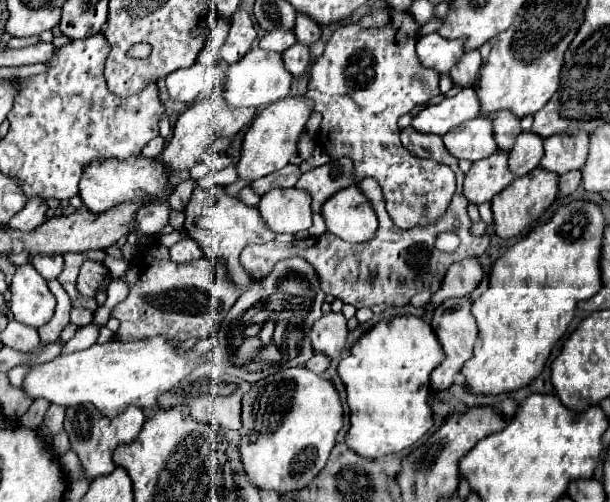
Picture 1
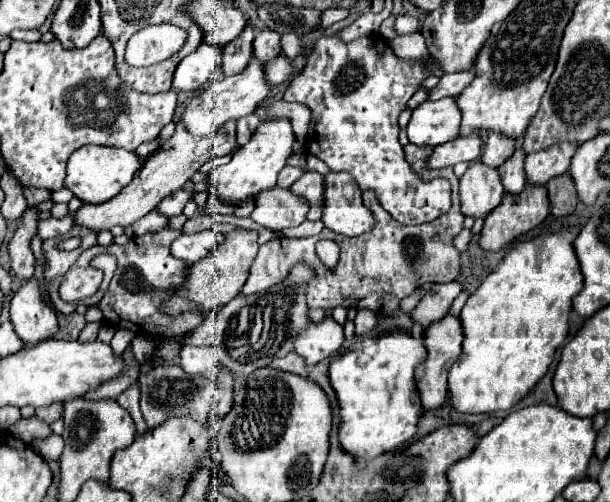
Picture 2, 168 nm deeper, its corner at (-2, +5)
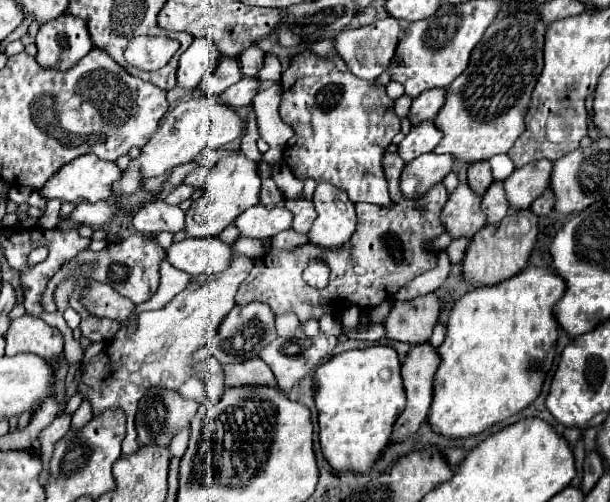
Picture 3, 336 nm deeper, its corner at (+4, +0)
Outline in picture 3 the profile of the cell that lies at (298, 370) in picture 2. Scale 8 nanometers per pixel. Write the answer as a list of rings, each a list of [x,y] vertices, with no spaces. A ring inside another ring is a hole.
[[[245,360],[237,364],[225,364],[225,386],[243,386],[243,384],[267,384],[275,386],[277,378],[273,370],[261,360]]]

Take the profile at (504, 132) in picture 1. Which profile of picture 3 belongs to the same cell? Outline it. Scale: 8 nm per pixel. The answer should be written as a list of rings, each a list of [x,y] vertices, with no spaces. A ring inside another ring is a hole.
[[[481,160],[481,162],[473,162],[469,166],[469,178],[467,178],[469,186],[473,186],[473,190],[483,196],[485,190],[489,188],[489,184],[493,182],[493,176],[491,176],[491,164],[489,160]]]

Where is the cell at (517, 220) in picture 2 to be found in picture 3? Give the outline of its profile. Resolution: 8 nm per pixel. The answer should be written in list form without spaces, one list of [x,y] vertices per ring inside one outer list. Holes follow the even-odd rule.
[[[527,208],[507,214],[499,224],[485,224],[469,242],[463,258],[463,276],[471,284],[497,284],[525,268],[537,238],[539,218]]]

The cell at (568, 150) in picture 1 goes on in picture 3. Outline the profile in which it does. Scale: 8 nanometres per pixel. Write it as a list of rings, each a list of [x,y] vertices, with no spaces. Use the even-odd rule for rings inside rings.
[[[543,158],[537,162],[531,162],[529,166],[517,168],[507,180],[505,180],[505,192],[507,200],[513,210],[529,208],[535,198],[541,196],[551,184],[551,170],[553,162]]]

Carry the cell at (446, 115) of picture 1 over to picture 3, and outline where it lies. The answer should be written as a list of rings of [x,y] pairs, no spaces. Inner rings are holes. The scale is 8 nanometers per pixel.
[[[425,120],[413,126],[411,132],[403,138],[403,142],[399,144],[399,154],[405,162],[411,162],[425,152],[433,152],[435,146],[441,142],[441,138],[443,138],[443,132],[435,126],[435,122]]]

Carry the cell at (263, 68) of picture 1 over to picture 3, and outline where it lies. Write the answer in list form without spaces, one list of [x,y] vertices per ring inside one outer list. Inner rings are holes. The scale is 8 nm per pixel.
[[[203,94],[187,102],[179,102],[159,124],[157,134],[143,146],[141,156],[131,160],[131,166],[123,172],[121,182],[113,188],[115,194],[131,194],[139,188],[139,182],[149,176],[161,176],[169,168],[177,168],[195,160],[195,156],[205,148],[221,148],[243,134],[243,120],[233,106],[225,106],[219,96]]]

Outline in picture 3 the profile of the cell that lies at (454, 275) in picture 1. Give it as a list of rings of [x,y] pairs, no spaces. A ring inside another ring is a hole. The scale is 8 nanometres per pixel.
[[[437,294],[417,296],[407,302],[397,302],[385,320],[387,338],[417,344],[427,342],[433,334],[433,326],[439,318],[441,306]]]

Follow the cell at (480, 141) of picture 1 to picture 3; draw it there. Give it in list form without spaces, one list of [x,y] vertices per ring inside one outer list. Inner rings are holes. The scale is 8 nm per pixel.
[[[421,154],[421,158],[415,158],[413,162],[405,164],[405,170],[401,174],[403,194],[407,198],[421,198],[425,190],[441,182],[453,170],[453,164],[455,158],[451,158],[449,154]]]

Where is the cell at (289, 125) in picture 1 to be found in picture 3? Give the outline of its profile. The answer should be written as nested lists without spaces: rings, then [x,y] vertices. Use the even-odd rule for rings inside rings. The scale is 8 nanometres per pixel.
[[[229,150],[221,156],[205,178],[205,192],[199,200],[191,204],[185,218],[187,236],[197,238],[213,238],[219,236],[225,226],[235,222],[235,218],[245,212],[249,206],[259,204],[259,190],[261,190],[261,176],[259,176],[259,162],[247,160],[241,150]]]

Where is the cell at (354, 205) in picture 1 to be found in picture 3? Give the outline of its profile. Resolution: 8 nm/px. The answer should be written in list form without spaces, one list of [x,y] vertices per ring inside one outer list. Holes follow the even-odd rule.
[[[319,182],[313,194],[313,204],[317,220],[309,230],[309,240],[327,248],[337,248],[349,242],[357,226],[357,216],[345,190],[339,190],[329,182]]]

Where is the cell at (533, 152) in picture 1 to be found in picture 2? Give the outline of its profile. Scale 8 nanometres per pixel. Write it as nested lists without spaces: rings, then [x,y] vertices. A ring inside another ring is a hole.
[[[515,151],[499,167],[499,177],[503,181],[505,193],[509,193],[509,195],[519,195],[527,183],[525,173],[523,173],[523,161],[525,161],[525,151]]]

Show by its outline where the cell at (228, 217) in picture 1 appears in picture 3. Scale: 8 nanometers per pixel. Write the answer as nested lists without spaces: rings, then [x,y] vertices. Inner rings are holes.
[[[233,256],[227,270],[223,270],[217,278],[211,278],[207,282],[207,276],[195,276],[185,286],[183,292],[179,292],[167,306],[151,312],[143,312],[137,320],[135,334],[127,334],[127,320],[135,306],[117,294],[109,284],[97,284],[93,282],[85,294],[83,306],[95,314],[105,318],[117,318],[121,320],[123,328],[115,334],[113,342],[109,342],[103,352],[89,364],[85,374],[79,382],[79,392],[83,398],[91,400],[93,414],[101,414],[103,410],[121,408],[127,416],[127,436],[123,440],[123,454],[133,454],[139,450],[137,432],[135,432],[135,412],[137,402],[145,394],[149,386],[165,386],[171,390],[177,390],[189,372],[191,354],[205,344],[209,336],[215,334],[219,322],[225,318],[225,314],[235,306],[235,292],[239,284],[247,278],[247,274],[253,268],[253,260],[247,256]]]

